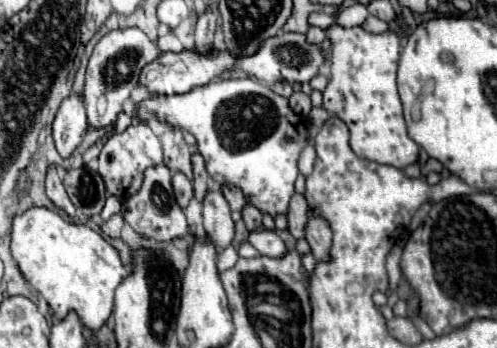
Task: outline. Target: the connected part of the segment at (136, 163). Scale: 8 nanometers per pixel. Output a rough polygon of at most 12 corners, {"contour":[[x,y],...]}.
{"contour":[[135,121],[99,155],[107,193],[141,189],[143,171],[163,163],[159,137]]}

